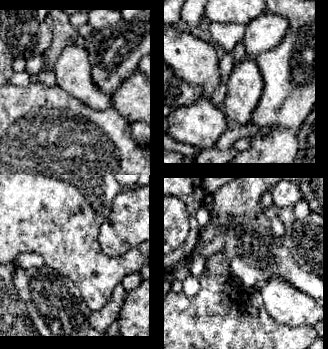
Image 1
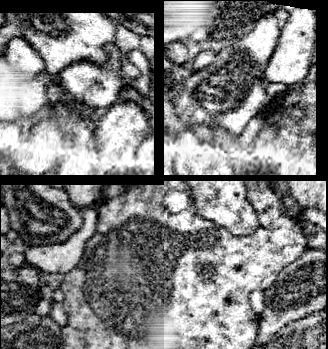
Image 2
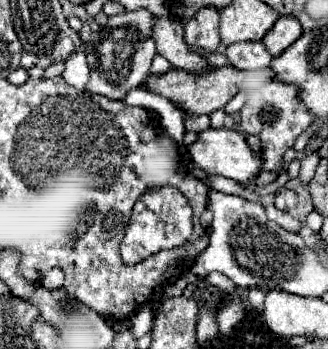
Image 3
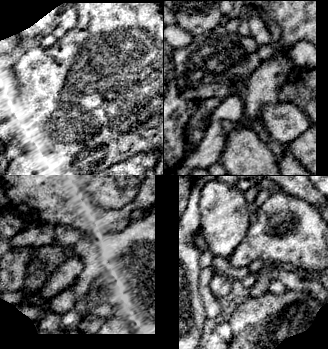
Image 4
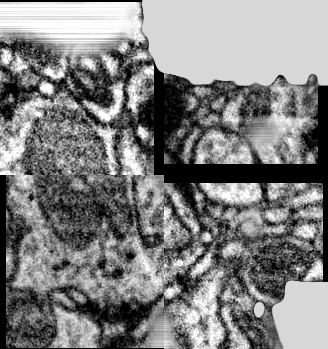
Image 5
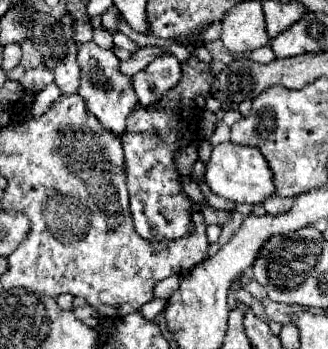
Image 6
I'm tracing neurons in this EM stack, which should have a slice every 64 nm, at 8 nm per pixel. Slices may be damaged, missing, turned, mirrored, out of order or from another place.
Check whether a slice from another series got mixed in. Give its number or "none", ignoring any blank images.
none

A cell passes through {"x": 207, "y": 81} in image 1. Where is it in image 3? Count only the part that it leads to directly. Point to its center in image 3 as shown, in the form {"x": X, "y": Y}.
{"x": 168, "y": 33}

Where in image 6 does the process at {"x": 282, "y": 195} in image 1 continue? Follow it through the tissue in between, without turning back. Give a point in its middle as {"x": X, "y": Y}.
{"x": 276, "y": 206}

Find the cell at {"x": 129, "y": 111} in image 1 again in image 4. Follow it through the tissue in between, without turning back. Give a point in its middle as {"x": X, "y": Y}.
{"x": 246, "y": 157}

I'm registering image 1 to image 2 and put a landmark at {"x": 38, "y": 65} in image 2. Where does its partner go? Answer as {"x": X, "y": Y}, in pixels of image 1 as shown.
{"x": 262, "y": 43}

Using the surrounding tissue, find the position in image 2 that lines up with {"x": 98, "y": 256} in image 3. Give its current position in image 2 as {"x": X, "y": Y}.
{"x": 243, "y": 254}

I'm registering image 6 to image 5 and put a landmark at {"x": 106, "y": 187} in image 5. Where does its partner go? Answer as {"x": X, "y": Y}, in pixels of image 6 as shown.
{"x": 100, "y": 189}

